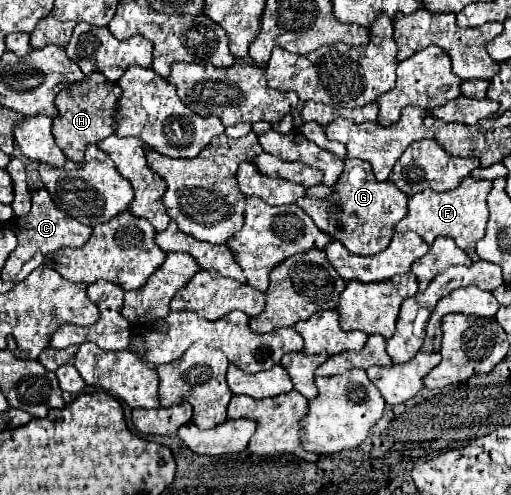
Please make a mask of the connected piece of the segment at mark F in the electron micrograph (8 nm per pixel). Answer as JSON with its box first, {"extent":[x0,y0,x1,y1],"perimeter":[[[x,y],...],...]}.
{"extent":[395,176,491,248],"perimeter":[[[471,176],[465,178],[455,190],[449,192],[433,192],[423,190],[421,194],[415,194],[409,198],[409,214],[395,226],[395,232],[415,232],[419,234],[427,244],[431,244],[437,236],[451,236],[459,248],[469,248],[485,234],[485,224],[489,218],[487,210],[487,194],[491,190],[489,180],[475,180]]]}

